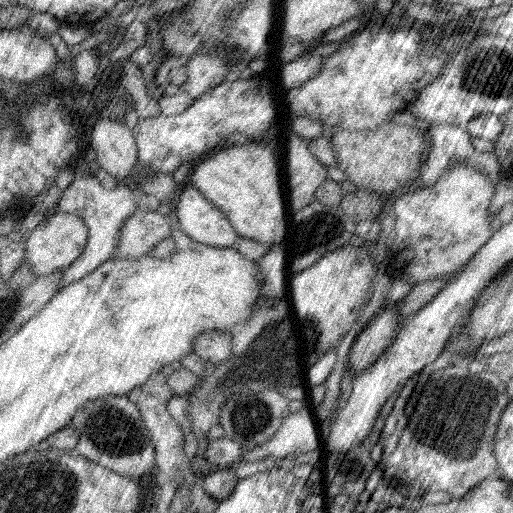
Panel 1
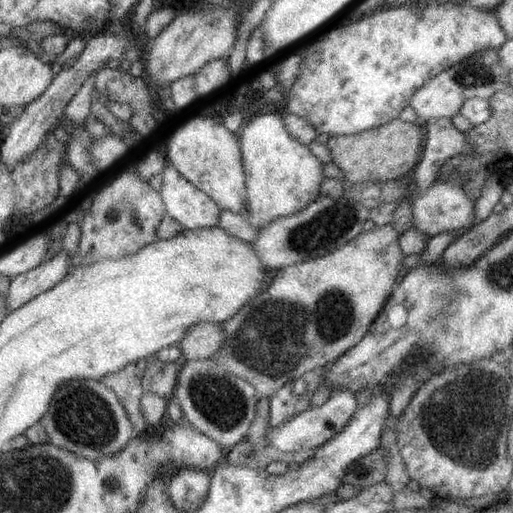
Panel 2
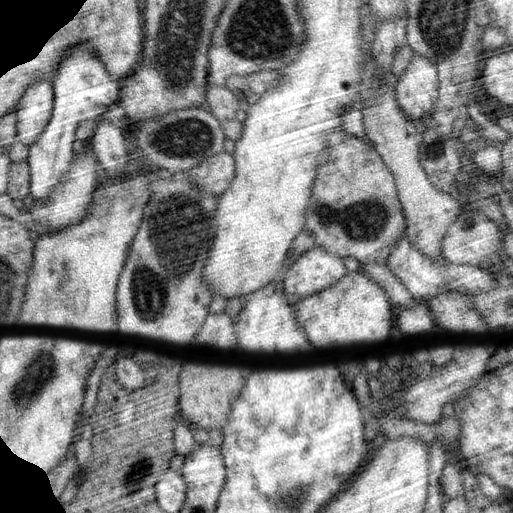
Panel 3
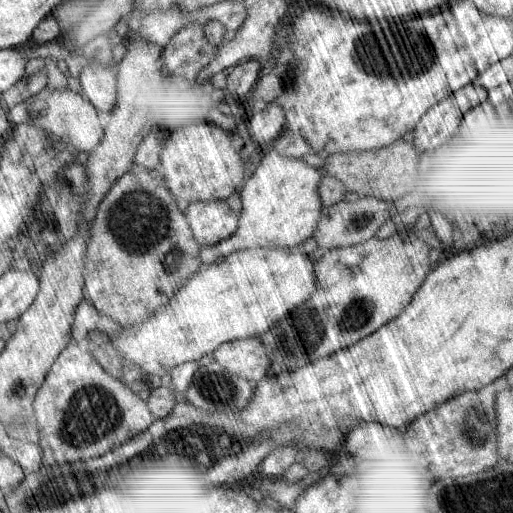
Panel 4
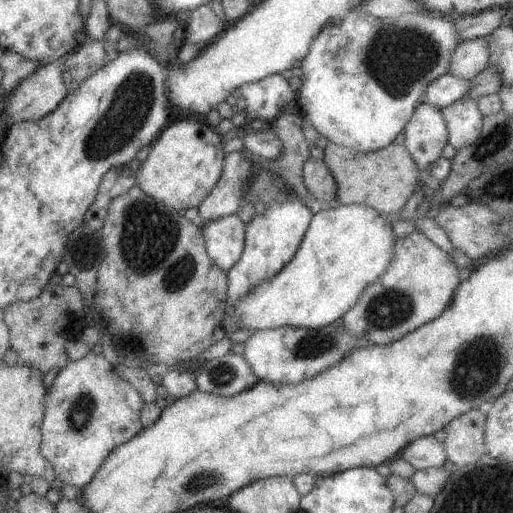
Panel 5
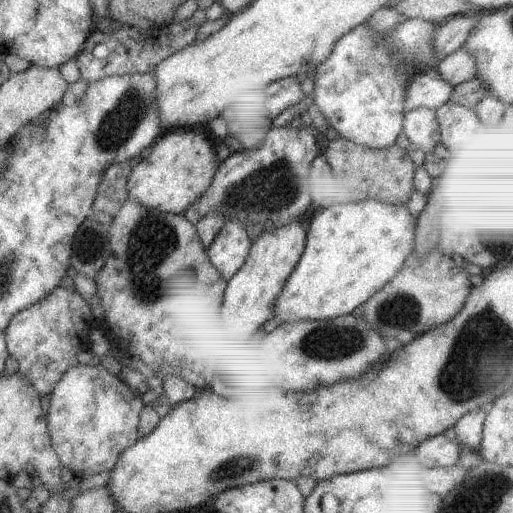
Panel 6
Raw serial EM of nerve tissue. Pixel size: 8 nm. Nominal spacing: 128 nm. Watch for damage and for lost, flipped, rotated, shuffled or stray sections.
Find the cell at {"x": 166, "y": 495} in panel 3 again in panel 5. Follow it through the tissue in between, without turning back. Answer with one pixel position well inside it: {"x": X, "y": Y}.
{"x": 463, "y": 119}

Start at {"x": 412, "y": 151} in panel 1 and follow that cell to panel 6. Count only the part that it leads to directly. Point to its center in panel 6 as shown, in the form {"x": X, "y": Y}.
{"x": 361, "y": 174}

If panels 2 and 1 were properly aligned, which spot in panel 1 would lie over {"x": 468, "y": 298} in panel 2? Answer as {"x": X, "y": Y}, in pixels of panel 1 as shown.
{"x": 451, "y": 320}

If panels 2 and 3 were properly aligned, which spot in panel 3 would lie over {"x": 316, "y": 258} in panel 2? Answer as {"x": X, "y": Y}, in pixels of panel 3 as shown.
{"x": 196, "y": 323}

